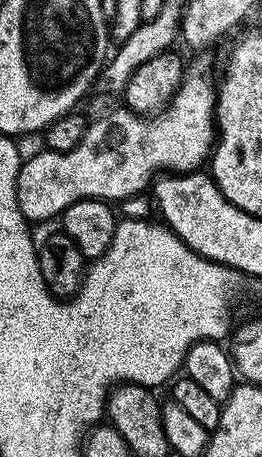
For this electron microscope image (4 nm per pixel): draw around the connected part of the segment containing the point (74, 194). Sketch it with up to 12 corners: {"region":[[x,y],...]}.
{"region":[[187,67],[155,116],[112,110],[70,152],[23,159],[30,224],[199,171],[216,91]]}

